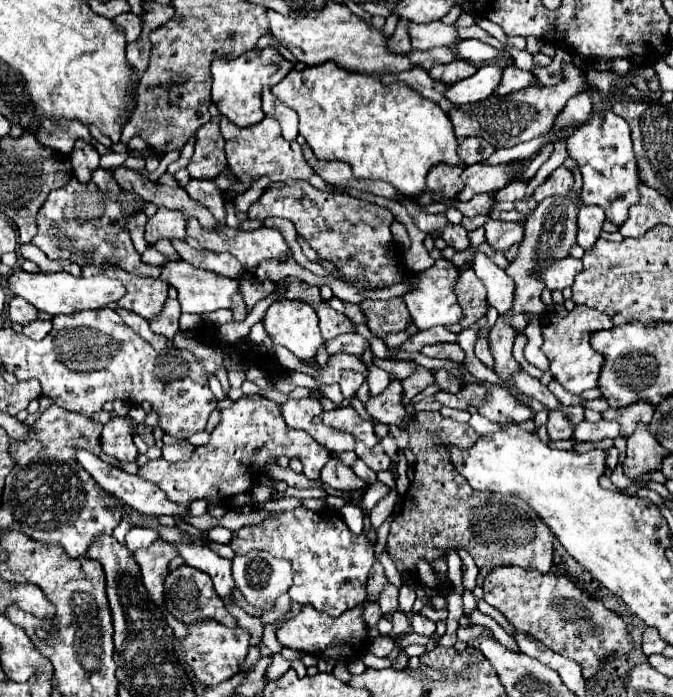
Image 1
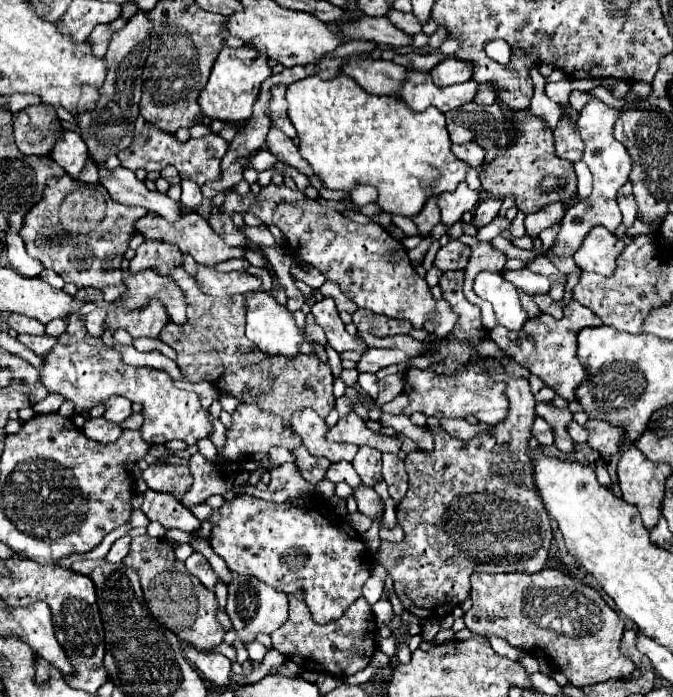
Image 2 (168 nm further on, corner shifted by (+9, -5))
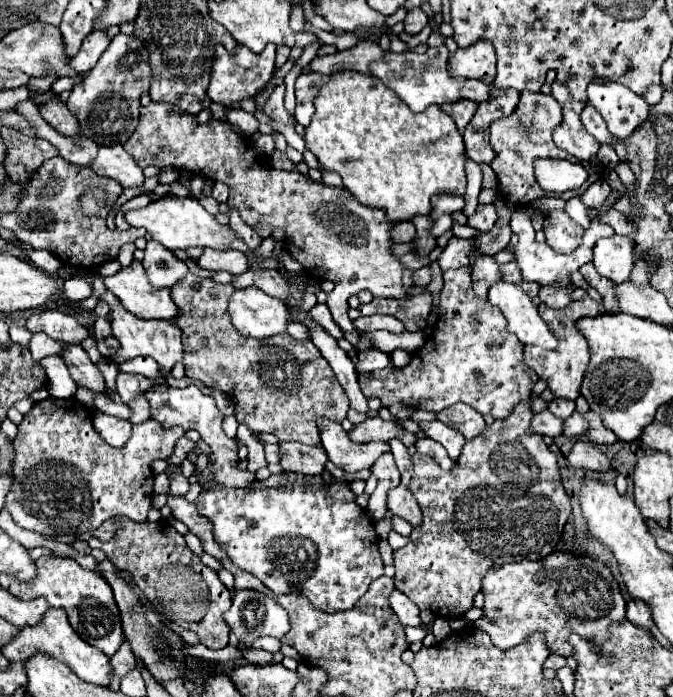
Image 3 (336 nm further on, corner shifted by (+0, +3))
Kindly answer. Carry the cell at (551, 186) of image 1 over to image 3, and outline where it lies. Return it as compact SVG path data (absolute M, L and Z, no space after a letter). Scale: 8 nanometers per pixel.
M551 209L543 219L543 233L547 245L559 253L571 253L579 247L583 227L577 225L563 209Z

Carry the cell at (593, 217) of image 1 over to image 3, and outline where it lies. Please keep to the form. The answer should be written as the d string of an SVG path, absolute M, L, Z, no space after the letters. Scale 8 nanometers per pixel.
M605 237L599 239L593 247L593 265L597 271L615 283L621 283L629 277L633 267L633 239L631 237Z

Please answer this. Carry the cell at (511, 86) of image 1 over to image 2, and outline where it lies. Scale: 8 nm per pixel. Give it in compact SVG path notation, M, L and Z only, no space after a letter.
M482 83L474 95L474 103L478 105L492 105L496 101L496 91L488 83Z

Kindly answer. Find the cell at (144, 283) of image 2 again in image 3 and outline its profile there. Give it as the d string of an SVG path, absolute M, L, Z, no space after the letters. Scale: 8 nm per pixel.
M133 261L129 267L123 267L111 277L101 273L83 273L83 279L89 285L93 285L95 279L101 279L105 287L123 303L123 307L139 319L173 319L179 313L171 293L165 287L163 291L155 291L155 287L151 287L141 261Z

